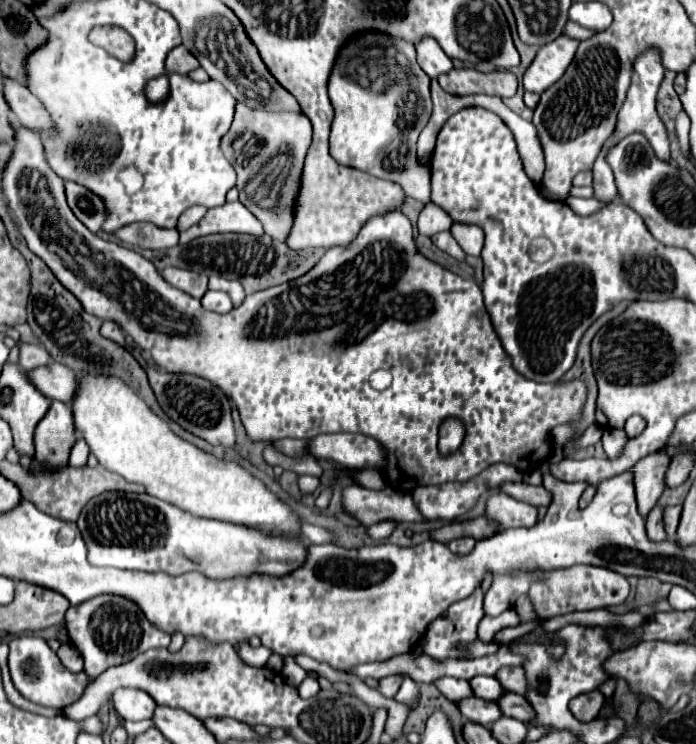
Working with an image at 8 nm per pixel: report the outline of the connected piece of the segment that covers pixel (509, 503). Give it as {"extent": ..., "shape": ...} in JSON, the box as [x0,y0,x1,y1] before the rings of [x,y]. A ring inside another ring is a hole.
{"extent":[488,491,538,529],"shape":[[[504,491],[494,493],[488,499],[488,513],[490,519],[498,521],[502,529],[508,527],[532,527],[538,521],[538,509],[530,503],[518,501]]]}

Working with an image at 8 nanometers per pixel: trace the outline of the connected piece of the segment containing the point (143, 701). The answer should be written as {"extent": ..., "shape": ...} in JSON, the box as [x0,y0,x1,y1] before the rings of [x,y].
{"extent":[112,689,156,721],"shape":[[[120,689],[112,697],[112,705],[126,721],[142,721],[142,719],[152,719],[156,701],[146,691]]]}

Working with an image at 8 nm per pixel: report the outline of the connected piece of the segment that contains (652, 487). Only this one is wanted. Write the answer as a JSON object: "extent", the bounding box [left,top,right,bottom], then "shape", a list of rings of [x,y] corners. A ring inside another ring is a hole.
{"extent":[628,453,670,517],"shape":[[[652,453],[644,459],[636,461],[634,467],[628,471],[634,477],[636,487],[636,499],[638,499],[638,511],[642,517],[650,513],[650,509],[656,505],[660,493],[664,491],[664,473],[668,469],[670,457],[664,453]]]}

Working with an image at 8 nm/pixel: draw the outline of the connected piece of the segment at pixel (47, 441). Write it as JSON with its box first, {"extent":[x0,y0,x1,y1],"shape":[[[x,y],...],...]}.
{"extent":[34,401,76,467],"shape":[[[52,401],[48,413],[36,427],[34,443],[36,443],[34,455],[36,461],[50,463],[48,467],[66,465],[70,447],[76,443],[72,407],[62,401]]]}

